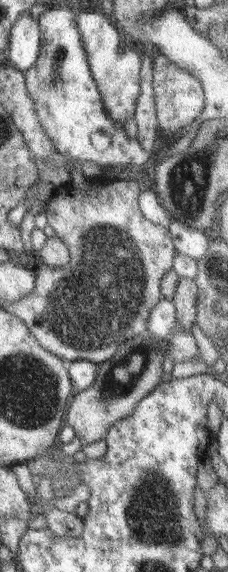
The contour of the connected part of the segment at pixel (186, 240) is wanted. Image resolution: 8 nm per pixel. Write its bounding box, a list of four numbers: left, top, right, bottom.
[170,218,209,261]

